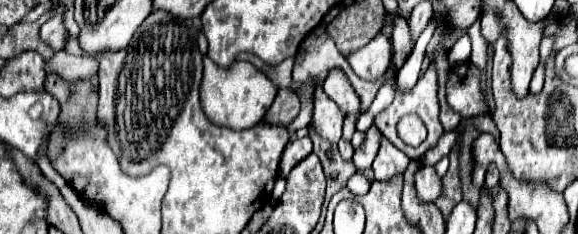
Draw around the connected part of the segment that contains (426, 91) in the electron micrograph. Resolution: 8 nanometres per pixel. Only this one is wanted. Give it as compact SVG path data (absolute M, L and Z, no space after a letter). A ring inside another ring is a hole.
M429 66L427 72L423 74L423 78L419 78L419 82L413 86L411 92L407 92L407 94L397 94L395 100L393 100L393 104L391 104L387 110L383 110L383 112L375 118L375 124L377 124L377 128L379 128L383 134L387 134L387 138L389 138L399 150L403 150L411 160L419 160L429 148L433 148L433 146L437 144L437 140L441 138L441 134L443 134L443 126L441 126L441 122L439 122L439 108L437 108L437 78L435 78L435 68ZM405 114L417 114L417 116L425 122L425 126L427 126L427 132L429 132L429 134L427 134L427 140L425 140L423 144L419 144L417 148L407 146L407 144L399 138L399 134L397 134L397 122L399 122Z

